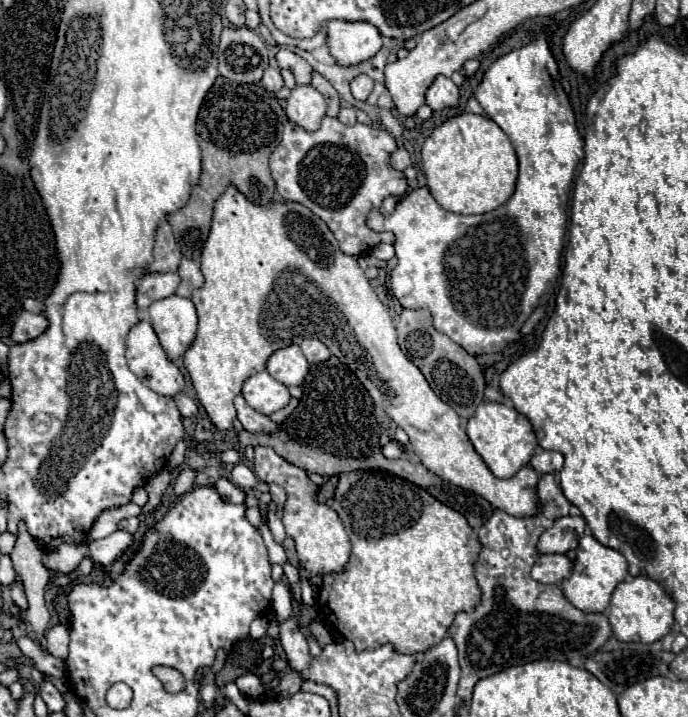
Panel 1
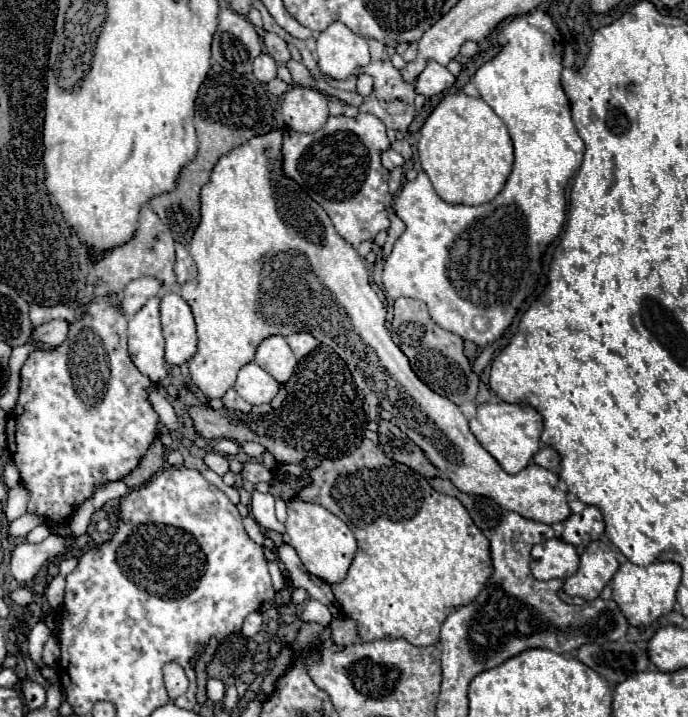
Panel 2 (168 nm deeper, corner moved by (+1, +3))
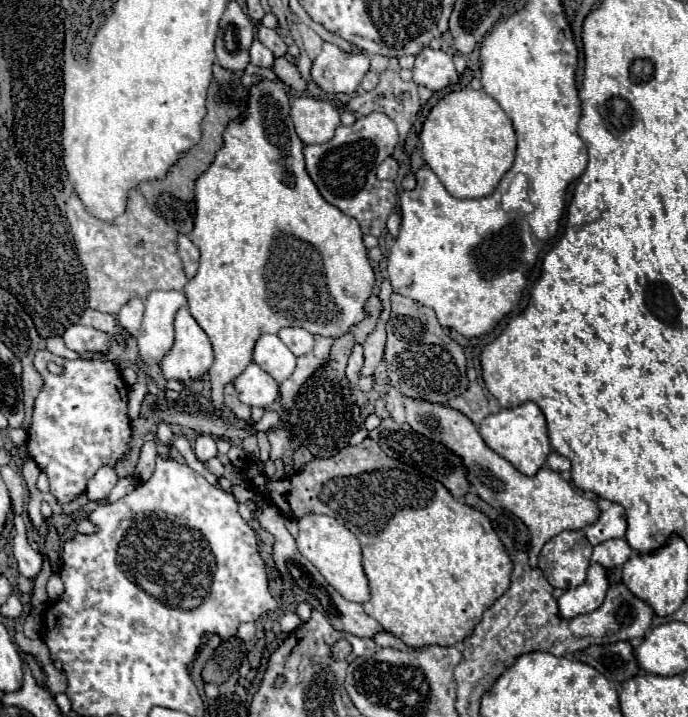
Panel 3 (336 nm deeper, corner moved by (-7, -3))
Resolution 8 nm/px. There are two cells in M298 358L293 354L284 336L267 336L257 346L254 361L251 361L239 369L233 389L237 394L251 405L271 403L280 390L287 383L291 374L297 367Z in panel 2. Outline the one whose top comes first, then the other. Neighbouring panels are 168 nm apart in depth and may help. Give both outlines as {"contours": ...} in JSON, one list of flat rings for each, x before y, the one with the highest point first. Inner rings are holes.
{"contours":[[[274,334,259,343,254,361,282,386,291,378,297,367,298,358,293,354,285,337]],[[251,361,239,369,233,389,251,405,271,403,280,390,280,384]]]}

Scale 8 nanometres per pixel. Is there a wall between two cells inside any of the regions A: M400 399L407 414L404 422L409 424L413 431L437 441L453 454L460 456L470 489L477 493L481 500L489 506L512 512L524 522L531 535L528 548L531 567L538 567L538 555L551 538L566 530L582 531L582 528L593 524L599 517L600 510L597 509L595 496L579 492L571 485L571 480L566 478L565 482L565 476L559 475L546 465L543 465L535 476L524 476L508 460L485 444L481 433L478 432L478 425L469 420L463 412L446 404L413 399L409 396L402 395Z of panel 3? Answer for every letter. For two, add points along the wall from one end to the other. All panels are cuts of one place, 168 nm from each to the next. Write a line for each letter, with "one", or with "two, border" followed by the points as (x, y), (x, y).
A: one

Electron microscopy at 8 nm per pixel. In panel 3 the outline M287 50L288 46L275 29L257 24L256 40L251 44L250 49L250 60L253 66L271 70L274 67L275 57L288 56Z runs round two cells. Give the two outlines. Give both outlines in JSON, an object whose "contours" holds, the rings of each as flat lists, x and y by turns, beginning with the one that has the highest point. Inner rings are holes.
{"contours":[[[257,24,256,40,264,44,276,58,288,56,288,46,275,29,266,28,265,25]],[[255,40,253,44,251,44,250,60,253,66,271,70,274,67,275,57,273,52,271,52,264,44,261,44,259,40]]]}

